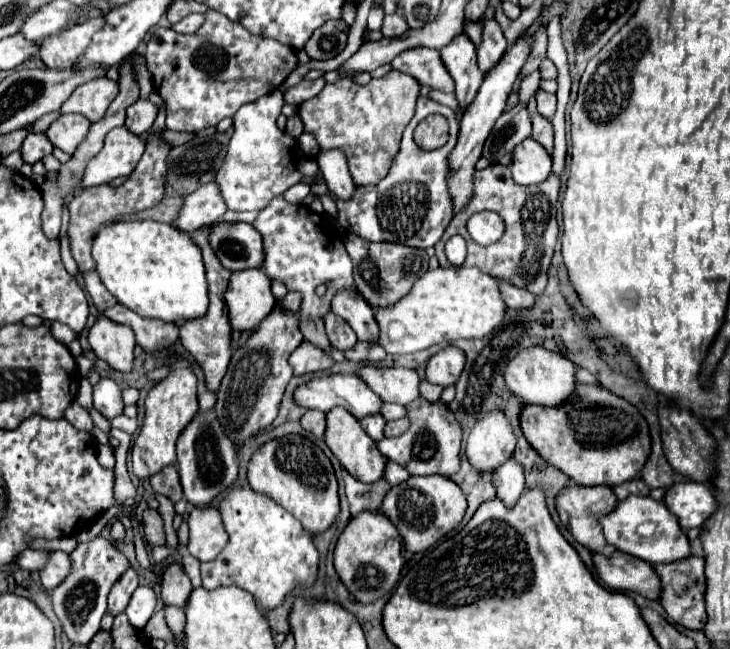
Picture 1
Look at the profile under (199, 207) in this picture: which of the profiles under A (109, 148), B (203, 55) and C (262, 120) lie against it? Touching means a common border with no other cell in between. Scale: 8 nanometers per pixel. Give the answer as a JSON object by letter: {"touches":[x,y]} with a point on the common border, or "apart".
{"A":"apart","B":"apart","C":{"touches":[222,194]}}

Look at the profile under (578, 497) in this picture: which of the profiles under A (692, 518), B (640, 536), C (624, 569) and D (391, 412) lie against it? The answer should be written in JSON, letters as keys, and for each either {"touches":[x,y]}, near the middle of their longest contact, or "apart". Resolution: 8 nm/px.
{"A":"apart","B":{"touches":[602,528]},"C":{"touches":[603,554]},"D":"apart"}

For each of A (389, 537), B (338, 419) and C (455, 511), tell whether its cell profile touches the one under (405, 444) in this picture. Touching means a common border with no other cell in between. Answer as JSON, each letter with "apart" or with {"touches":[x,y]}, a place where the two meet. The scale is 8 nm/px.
{"A":"apart","B":{"touches":[380,452]},"C":{"touches":[431,475]}}

